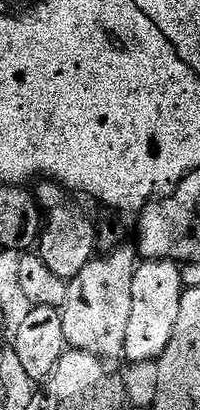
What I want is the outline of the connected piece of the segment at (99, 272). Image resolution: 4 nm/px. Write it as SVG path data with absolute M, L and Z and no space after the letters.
M122 245L115 251L90 259L67 284L65 305L61 308L68 348L88 351L99 359L123 359L129 312L133 309L133 273L137 266L134 246Z

